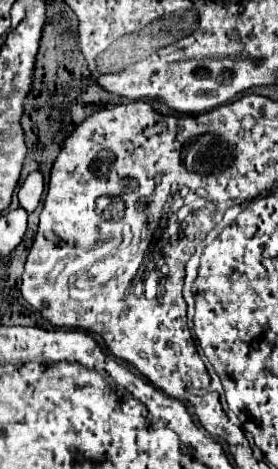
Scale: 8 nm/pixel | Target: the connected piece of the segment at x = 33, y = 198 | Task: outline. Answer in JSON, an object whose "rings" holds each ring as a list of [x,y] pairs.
{"rings":[[[39,170],[31,172],[27,176],[27,180],[23,182],[23,186],[19,188],[19,204],[27,210],[27,212],[33,212],[39,202],[41,202],[41,194],[45,190],[45,180],[43,180],[43,174]]]}

